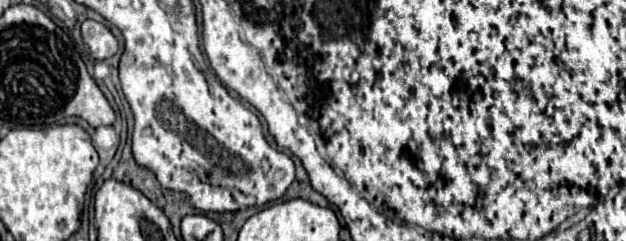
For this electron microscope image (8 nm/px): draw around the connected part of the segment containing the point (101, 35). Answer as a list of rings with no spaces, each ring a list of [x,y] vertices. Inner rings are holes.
[[[89,19],[83,21],[81,35],[83,35],[85,45],[89,47],[89,53],[97,61],[109,59],[109,57],[113,57],[117,53],[117,39],[113,37],[113,33],[103,23],[89,21]]]

